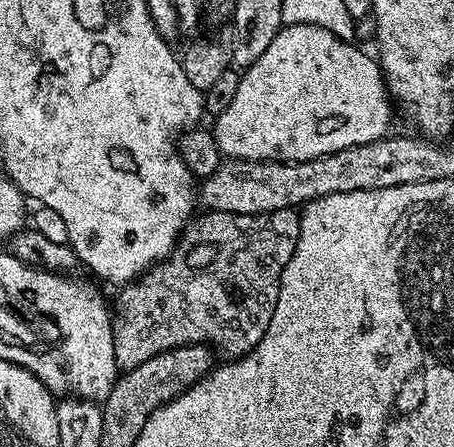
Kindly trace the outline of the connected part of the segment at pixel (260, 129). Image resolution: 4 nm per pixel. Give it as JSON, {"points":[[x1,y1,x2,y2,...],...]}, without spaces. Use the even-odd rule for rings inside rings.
{"points":[[318,25,282,27,267,51,241,73,239,91,235,91,227,111,216,114,211,132,221,154,239,161,310,161,386,136,395,105,385,85,385,74,372,52,364,53,353,43]]}

